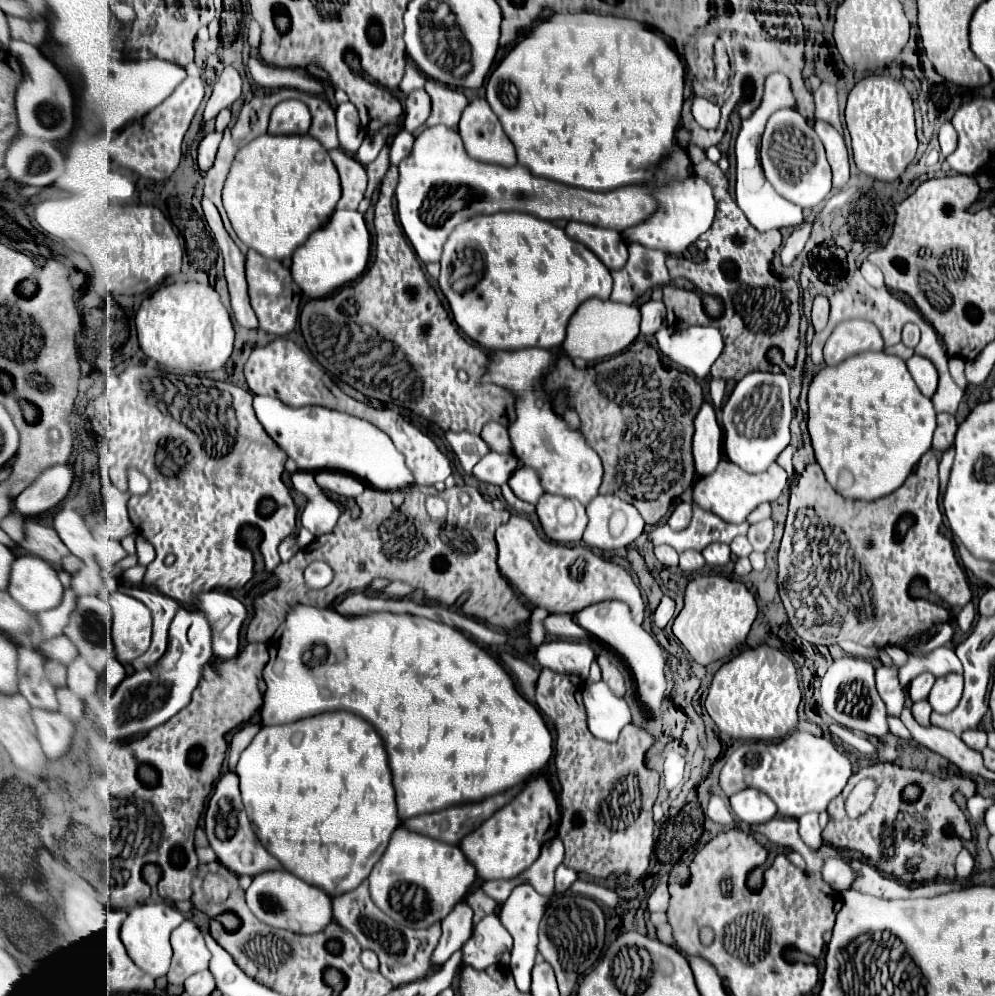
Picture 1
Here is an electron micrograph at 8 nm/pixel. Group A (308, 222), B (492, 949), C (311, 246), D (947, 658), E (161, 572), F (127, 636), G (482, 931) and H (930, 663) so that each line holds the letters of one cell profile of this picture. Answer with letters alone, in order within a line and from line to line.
A
B G
C
D H
E
F

